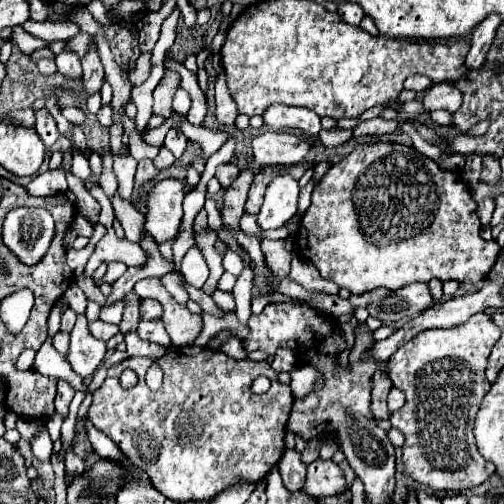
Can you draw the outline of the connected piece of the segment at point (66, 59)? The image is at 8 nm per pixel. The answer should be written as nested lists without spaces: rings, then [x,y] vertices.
[[[62,50],[60,56],[56,56],[56,66],[58,66],[58,72],[66,78],[66,80],[80,80],[82,78],[82,66],[80,66],[80,60],[74,52],[70,50]]]

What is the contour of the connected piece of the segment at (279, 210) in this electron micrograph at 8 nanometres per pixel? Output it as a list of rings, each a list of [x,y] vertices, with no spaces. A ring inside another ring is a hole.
[[[290,174],[276,176],[266,188],[266,198],[258,214],[258,224],[264,230],[282,228],[284,224],[288,224],[288,220],[298,210],[298,194],[300,186]]]

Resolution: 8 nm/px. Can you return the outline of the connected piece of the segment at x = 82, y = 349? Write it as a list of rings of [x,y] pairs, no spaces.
[[[78,316],[74,330],[70,332],[70,346],[66,360],[70,362],[72,370],[86,378],[96,372],[96,368],[102,364],[106,356],[106,342],[94,338],[88,330],[86,316]]]

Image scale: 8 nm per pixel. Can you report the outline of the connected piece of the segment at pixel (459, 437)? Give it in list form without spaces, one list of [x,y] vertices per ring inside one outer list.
[[[474,314],[468,322],[456,328],[434,328],[420,332],[410,342],[400,346],[398,352],[394,352],[390,358],[390,380],[396,388],[404,390],[406,394],[406,404],[396,410],[390,418],[392,426],[406,436],[406,442],[402,446],[402,462],[406,466],[408,476],[412,476],[418,484],[428,486],[436,494],[472,490],[484,480],[488,480],[496,470],[494,464],[488,462],[476,448],[474,418],[478,414],[482,398],[490,390],[490,382],[486,380],[484,370],[490,350],[498,342],[498,338],[500,330],[492,322],[492,318],[488,318],[488,314]]]

